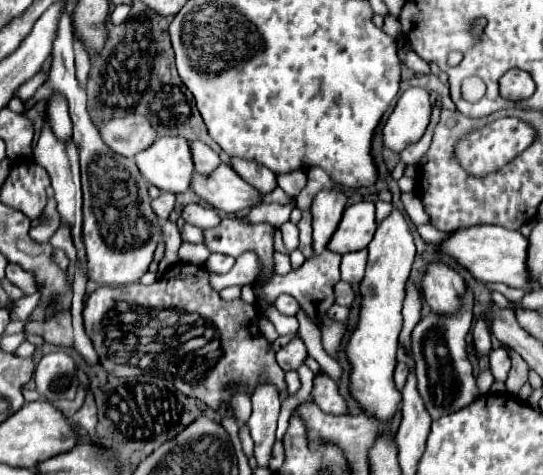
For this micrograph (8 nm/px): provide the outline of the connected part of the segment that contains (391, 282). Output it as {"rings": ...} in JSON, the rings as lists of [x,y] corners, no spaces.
{"rings":[[[398,209],[378,225],[374,239],[368,245],[366,275],[360,283],[362,311],[360,323],[350,335],[346,355],[352,365],[350,389],[354,399],[370,413],[382,419],[390,419],[400,405],[400,391],[394,385],[394,365],[398,335],[402,329],[402,301],[406,297],[406,279],[414,261],[414,239],[404,215]]]}

